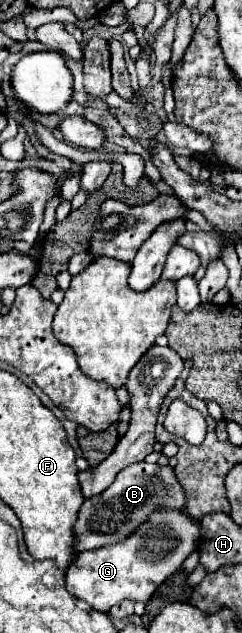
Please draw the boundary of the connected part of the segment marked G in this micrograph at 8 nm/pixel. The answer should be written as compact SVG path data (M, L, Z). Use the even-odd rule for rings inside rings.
M157 511L151 515L151 525L139 527L129 539L117 545L79 553L65 573L67 591L103 613L109 613L109 609L123 599L149 601L153 591L169 575L181 569L181 563L197 547L197 539L199 527L193 525L193 521L183 511Z

